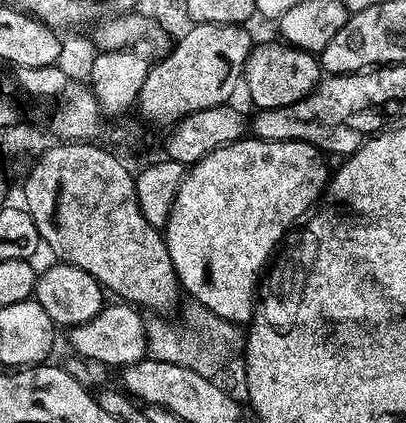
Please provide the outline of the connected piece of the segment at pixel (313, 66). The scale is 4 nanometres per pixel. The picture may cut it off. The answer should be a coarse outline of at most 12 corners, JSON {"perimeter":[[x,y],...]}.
{"perimeter":[[252,45],[242,85],[255,108],[285,108],[321,81],[312,51]]}

